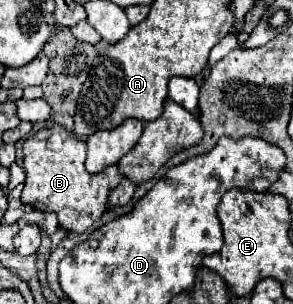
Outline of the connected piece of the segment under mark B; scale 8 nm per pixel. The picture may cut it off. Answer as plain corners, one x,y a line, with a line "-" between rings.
59,123
39,129
23,143
23,169
27,177
21,201
39,211
55,211
59,225
75,233
87,231
103,215
109,191
123,179
117,165
109,165
99,173
89,173
85,169
85,151
85,143

